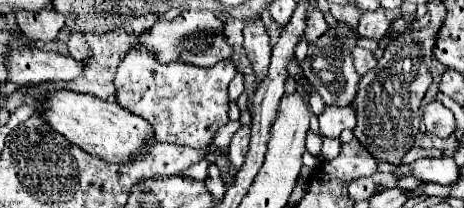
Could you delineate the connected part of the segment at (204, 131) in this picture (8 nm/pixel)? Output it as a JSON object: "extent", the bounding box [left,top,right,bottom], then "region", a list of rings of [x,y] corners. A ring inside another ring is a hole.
{"extent":[114,49,236,149],"region":[[[132,49],[114,75],[116,103],[134,115],[144,117],[152,129],[152,141],[168,141],[192,149],[208,149],[216,131],[228,119],[228,83],[236,75],[232,61],[218,61],[210,69],[168,63],[160,65],[150,51]]]}

